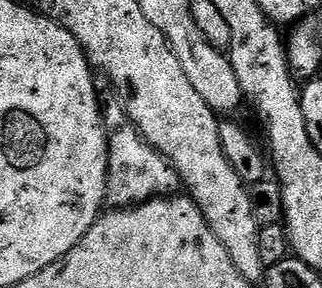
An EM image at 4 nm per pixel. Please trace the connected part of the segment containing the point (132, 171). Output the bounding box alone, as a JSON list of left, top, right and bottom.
[95,79,181,210]

